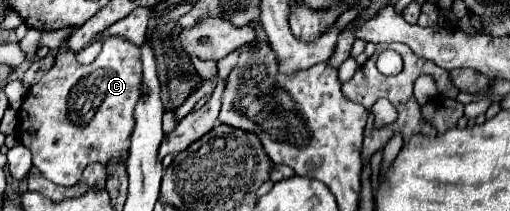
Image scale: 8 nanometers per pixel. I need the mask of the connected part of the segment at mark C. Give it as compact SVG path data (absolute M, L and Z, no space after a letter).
M111 36L103 42L99 56L89 64L81 66L73 52L57 54L53 68L29 88L25 100L19 109L19 140L25 144L33 156L39 172L61 186L75 186L81 178L81 172L87 164L99 162L107 164L109 160L127 158L129 138L133 130L133 108L141 94L141 64L139 48L127 42L121 36Z

